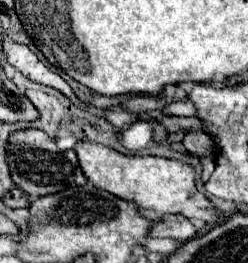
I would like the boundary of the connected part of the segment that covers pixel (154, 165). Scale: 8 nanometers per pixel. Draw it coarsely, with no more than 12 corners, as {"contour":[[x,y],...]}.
{"contour":[[80,141],[84,175],[146,219],[182,213],[210,225],[218,209],[192,165]]}

